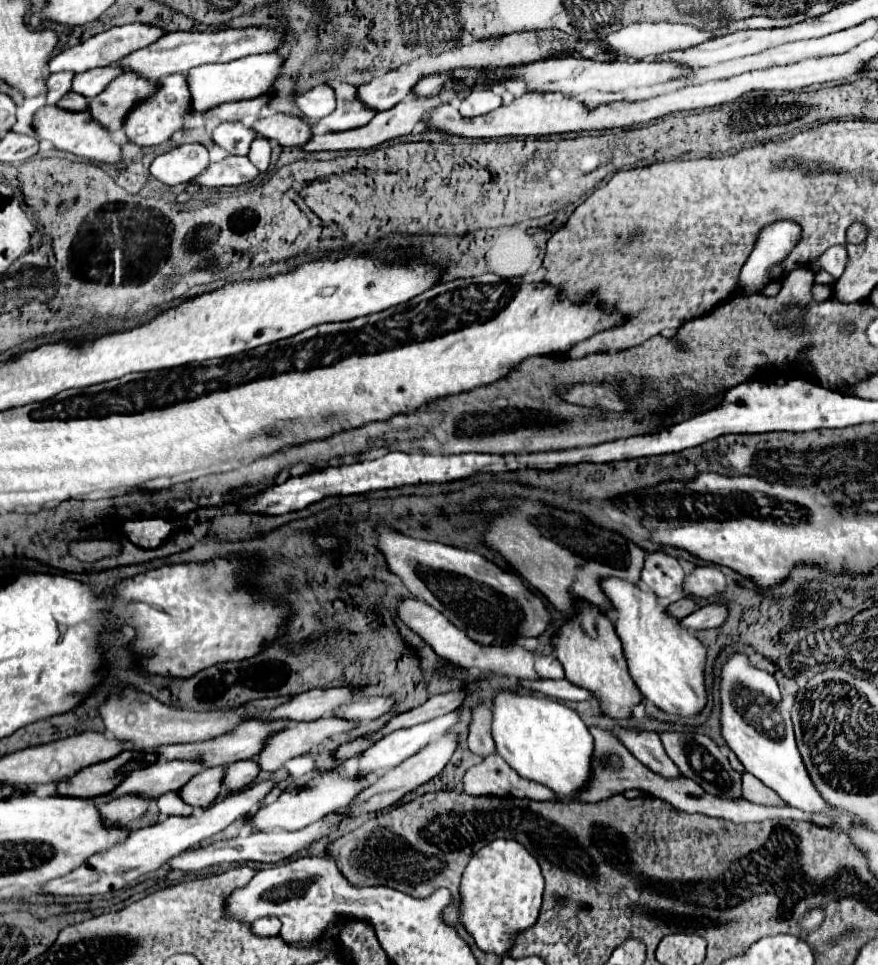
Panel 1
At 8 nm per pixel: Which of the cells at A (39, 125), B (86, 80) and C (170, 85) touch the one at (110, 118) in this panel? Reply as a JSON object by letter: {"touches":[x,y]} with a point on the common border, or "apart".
{"A":{"touches":[97,122]},"B":{"touches":[106,86]},"C":{"touches":[134,104]}}

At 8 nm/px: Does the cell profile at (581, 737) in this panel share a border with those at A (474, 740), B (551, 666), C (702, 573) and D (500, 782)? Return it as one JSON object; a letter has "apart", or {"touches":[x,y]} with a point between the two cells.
{"A":{"touches":[490,728]},"B":"apart","C":"apart","D":{"touches":[525,777]}}

